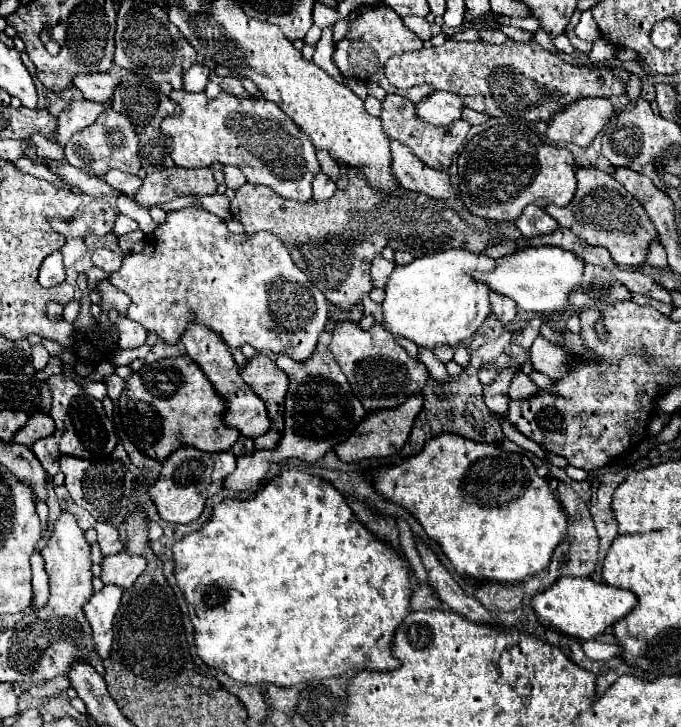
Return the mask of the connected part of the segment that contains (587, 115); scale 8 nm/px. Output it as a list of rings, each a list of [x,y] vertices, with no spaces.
[[[576,100],[550,118],[546,136],[554,142],[572,142],[578,146],[588,146],[612,118],[612,112],[614,108],[610,100]]]

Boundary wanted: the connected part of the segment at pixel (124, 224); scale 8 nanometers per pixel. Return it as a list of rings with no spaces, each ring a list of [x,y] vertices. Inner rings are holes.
[[[120,214],[120,216],[116,218],[116,224],[114,224],[114,234],[116,234],[116,236],[130,234],[130,232],[134,232],[134,230],[138,230],[138,222],[136,222],[136,220],[132,220],[132,218],[124,216],[124,214]]]

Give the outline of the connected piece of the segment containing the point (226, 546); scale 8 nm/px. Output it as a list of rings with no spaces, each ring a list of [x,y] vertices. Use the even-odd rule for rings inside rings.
[[[284,470],[280,476],[264,484],[254,498],[248,500],[224,500],[214,508],[210,522],[200,530],[184,536],[174,544],[174,562],[176,562],[176,582],[184,592],[188,602],[192,624],[196,630],[196,648],[198,656],[212,668],[222,666],[228,676],[246,684],[276,684],[276,686],[294,686],[308,680],[322,680],[342,674],[352,674],[358,670],[394,670],[400,666],[400,660],[392,656],[392,640],[402,620],[410,614],[410,602],[414,596],[414,568],[402,550],[396,550],[386,540],[372,534],[350,510],[344,496],[320,476],[312,476],[298,470]]]

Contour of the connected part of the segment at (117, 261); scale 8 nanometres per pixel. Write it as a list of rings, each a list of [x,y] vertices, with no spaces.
[[[100,248],[96,252],[92,252],[92,262],[102,268],[106,274],[112,274],[120,268],[122,264],[122,256],[118,256],[116,252],[112,252],[110,248]]]

